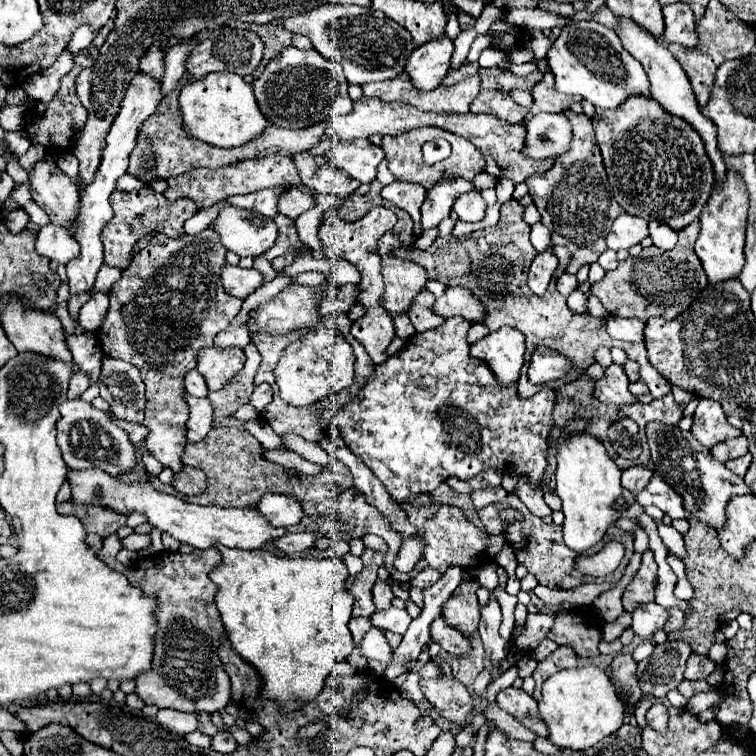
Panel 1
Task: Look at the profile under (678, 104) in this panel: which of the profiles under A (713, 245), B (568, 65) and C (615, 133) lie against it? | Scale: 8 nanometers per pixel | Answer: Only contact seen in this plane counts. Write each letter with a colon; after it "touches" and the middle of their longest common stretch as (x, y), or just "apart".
A: touches (723, 181)
B: touches (637, 60)
C: touches (694, 129)

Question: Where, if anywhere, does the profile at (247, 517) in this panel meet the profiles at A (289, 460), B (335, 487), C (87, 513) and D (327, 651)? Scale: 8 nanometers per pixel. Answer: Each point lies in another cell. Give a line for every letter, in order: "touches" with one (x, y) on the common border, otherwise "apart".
A: apart
B: touches (191, 501)
C: touches (99, 506)
D: touches (240, 548)

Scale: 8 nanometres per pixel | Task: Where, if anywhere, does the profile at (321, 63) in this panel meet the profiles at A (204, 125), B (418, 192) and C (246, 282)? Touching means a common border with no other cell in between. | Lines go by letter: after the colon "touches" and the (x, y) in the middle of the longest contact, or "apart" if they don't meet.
A: touches (257, 105)
B: apart
C: apart

